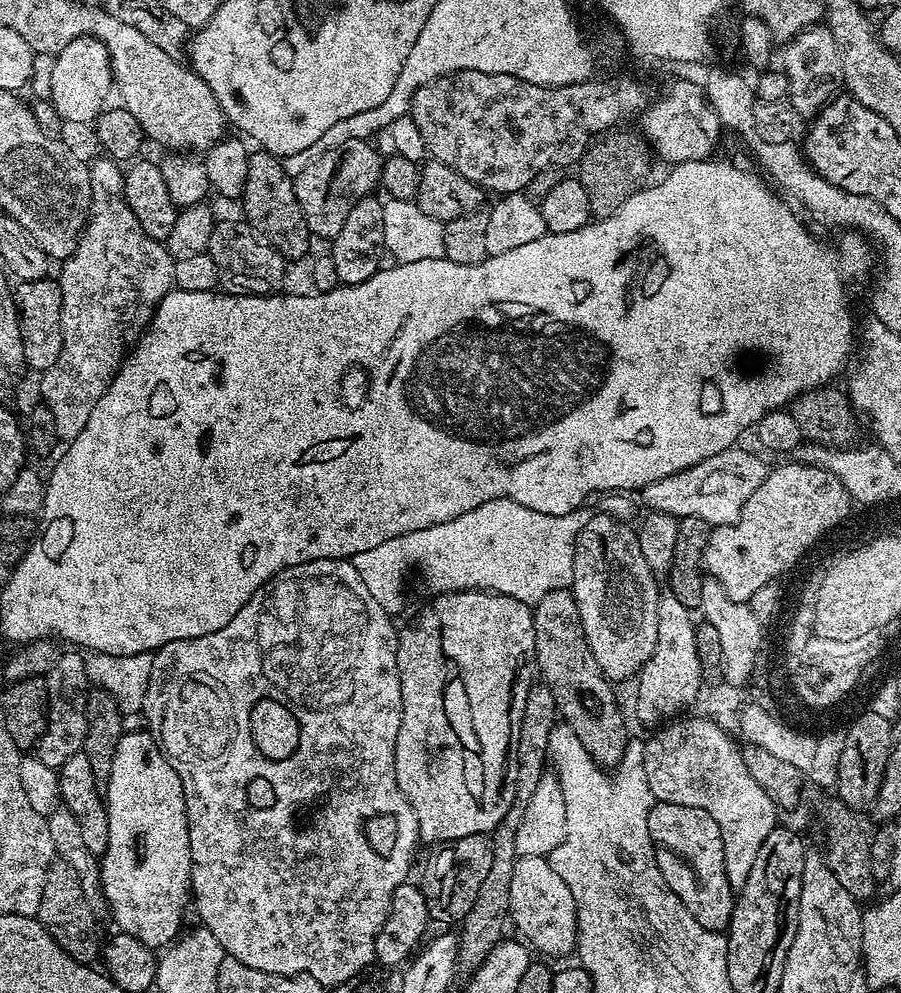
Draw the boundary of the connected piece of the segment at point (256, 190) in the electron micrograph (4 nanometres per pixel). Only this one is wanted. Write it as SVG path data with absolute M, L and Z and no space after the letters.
M256 150L249 155L242 202L243 219L285 261L300 260L307 254L310 233L298 206L296 185L293 177L286 174L283 163L271 152Z

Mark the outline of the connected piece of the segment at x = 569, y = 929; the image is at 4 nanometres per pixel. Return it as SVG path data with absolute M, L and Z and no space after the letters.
M521 856L514 866L514 878L510 882L511 923L521 932L519 935L533 949L548 956L564 956L576 948L576 907L570 886L554 874L550 862L543 856Z

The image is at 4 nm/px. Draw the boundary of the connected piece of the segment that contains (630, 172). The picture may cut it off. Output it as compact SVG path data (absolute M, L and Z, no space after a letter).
M612 130L593 139L578 161L578 179L586 190L586 198L590 200L590 210L596 220L604 220L614 214L614 210L622 206L626 198L639 192L647 181L644 180L648 176L648 156L650 157L647 143L641 142L635 135L632 137L630 133L620 131L624 130Z

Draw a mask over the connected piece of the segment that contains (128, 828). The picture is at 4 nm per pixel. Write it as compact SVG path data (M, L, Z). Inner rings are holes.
M147 730L125 731L117 744L106 791L110 842L99 857L100 889L108 904L110 916L116 919L119 931L138 938L148 948L163 949L181 935L184 907L189 907L192 890L192 851L188 833L188 815L184 801L184 787L180 775L164 757L155 736Z

